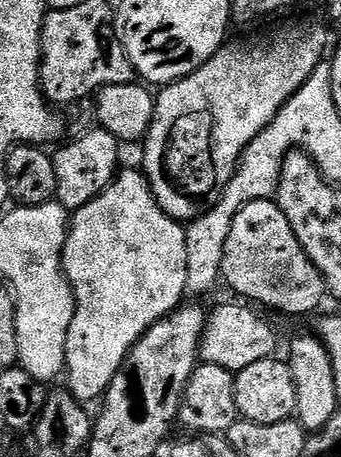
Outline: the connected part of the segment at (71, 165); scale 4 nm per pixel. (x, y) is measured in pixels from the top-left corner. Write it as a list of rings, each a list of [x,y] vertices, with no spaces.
[[[101,127],[75,136],[71,145],[63,149],[53,150],[54,166],[56,167],[56,201],[68,211],[91,208],[94,201],[106,188],[115,184],[119,176],[118,149],[119,141],[108,130]]]

